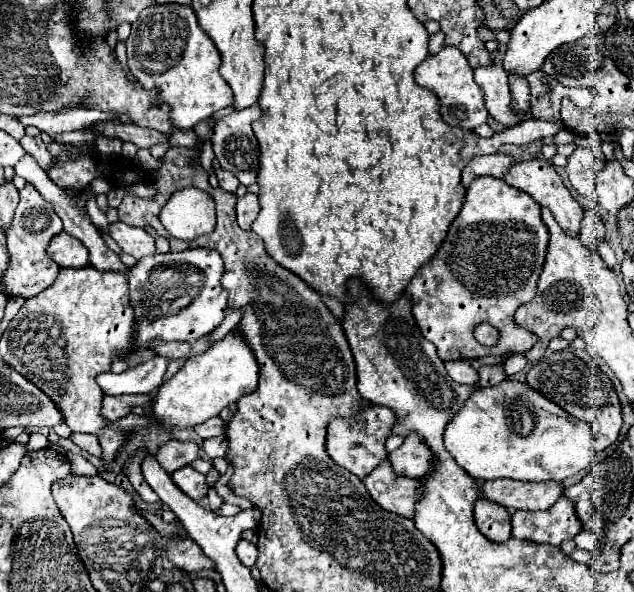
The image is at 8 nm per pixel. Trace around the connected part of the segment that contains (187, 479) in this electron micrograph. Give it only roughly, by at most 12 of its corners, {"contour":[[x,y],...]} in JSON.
{"contour":[[186,465],[170,473],[194,501],[208,493],[206,477]]}

